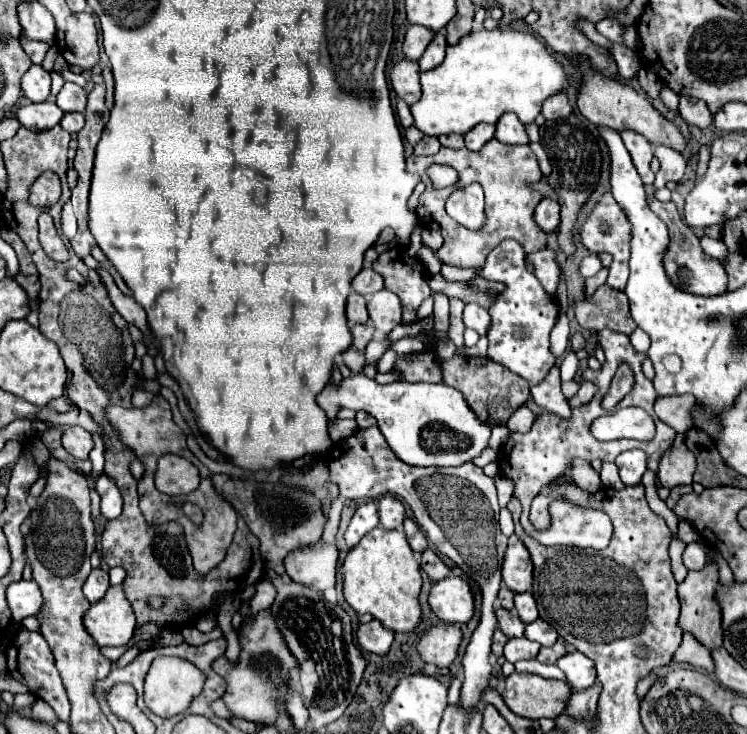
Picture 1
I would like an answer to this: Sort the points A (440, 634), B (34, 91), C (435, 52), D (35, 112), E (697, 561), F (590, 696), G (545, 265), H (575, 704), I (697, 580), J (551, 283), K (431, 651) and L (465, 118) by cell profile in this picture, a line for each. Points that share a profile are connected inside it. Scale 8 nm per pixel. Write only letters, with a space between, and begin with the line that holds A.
A K
B
C
D
E
F H
G J
I
L

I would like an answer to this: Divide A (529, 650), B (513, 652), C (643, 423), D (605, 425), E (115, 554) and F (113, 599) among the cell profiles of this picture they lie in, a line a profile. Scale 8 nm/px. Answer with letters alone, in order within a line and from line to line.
A B
C D
E
F

